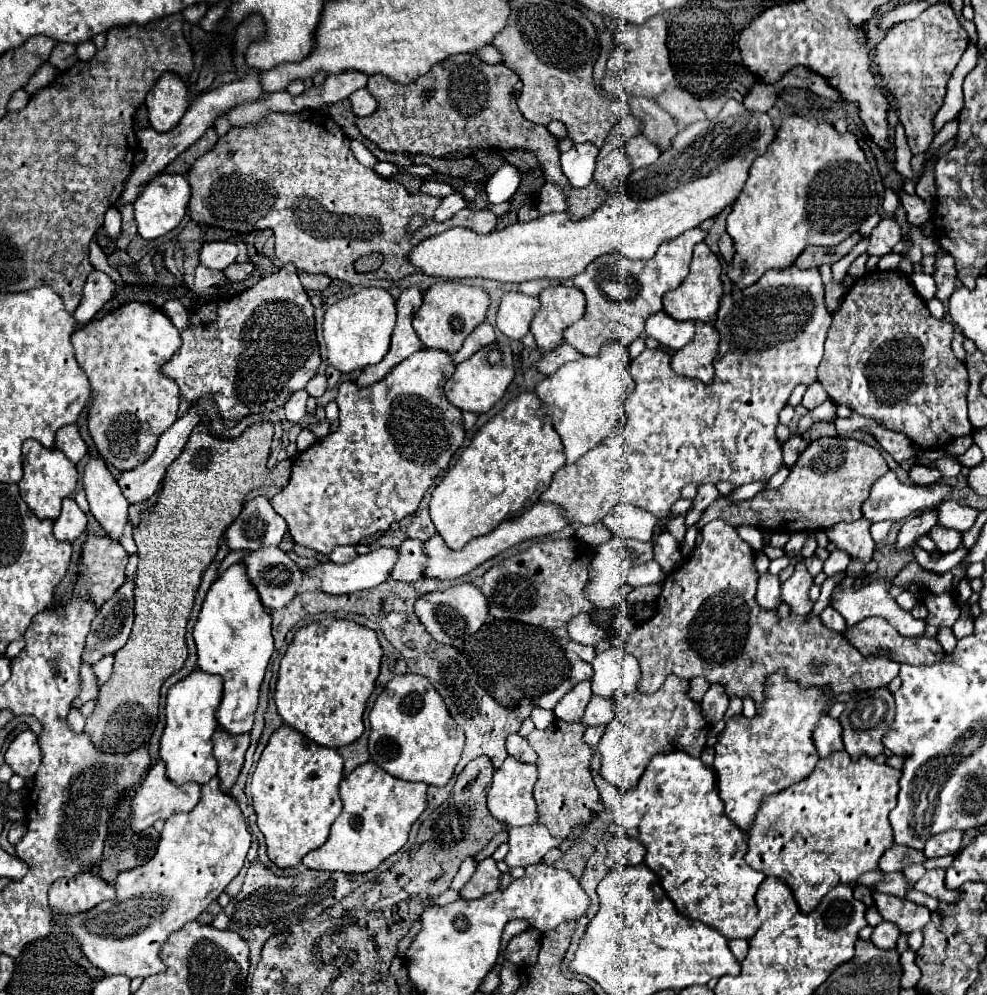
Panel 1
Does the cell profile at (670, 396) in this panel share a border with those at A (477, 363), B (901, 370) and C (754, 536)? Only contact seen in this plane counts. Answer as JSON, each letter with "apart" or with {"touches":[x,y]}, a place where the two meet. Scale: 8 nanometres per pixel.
{"A":"apart","B":{"touches":[823,348]},"C":"apart"}

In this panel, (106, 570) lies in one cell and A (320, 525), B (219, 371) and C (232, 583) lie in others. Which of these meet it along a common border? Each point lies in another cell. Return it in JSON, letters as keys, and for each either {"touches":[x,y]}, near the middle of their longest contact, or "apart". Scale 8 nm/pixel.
{"A":"apart","B":"apart","C":"apart"}

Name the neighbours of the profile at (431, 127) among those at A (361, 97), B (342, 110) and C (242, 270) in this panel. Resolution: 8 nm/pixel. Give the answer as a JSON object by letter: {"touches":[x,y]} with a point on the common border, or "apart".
{"A":{"touches":[376,102]},"B":{"touches":[355,124]},"C":"apart"}

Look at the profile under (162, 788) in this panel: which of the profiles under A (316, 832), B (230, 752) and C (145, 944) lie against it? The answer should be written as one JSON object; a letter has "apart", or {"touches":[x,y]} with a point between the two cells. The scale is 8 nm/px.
{"A":"apart","B":"apart","C":{"touches":[190,809]}}

